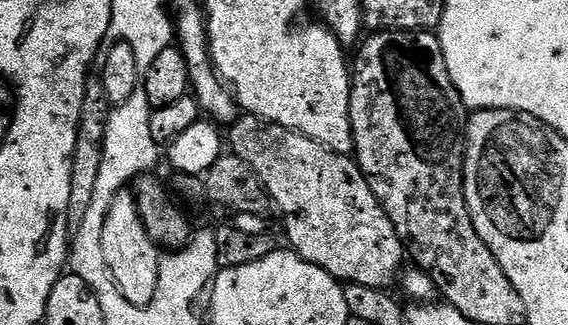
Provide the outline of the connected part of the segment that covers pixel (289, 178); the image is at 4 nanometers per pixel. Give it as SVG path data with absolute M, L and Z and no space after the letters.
M252 117L238 118L237 122L232 124L227 131L227 143L231 146L232 154L238 155L244 163L257 174L259 181L265 186L265 192L269 194L272 206L281 210L281 219L285 222L285 235L289 238L288 246L311 265L319 265L327 273L331 273L331 277L335 277L342 284L358 283L359 285L367 285L368 287L379 287L389 289L398 282L399 276L402 274L403 266L401 262L406 262L407 252L401 243L401 239L395 233L395 225L391 225L391 221L387 217L387 213L379 205L379 201L375 197L375 193L371 189L371 185L366 181L364 173L357 168L356 162L348 155L337 155L333 151L329 151L323 145L319 145L315 141L311 141L307 137L303 137L299 133L289 131L285 127L279 127L276 123L262 122L260 119Z

